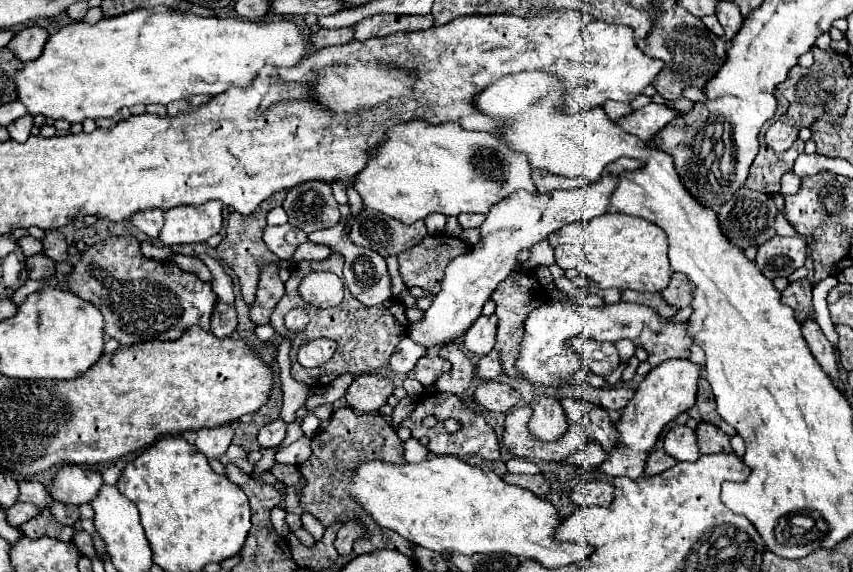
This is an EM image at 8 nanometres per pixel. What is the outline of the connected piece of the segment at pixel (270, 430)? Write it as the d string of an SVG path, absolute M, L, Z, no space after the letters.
M277 418L275 422L263 426L261 432L259 432L261 448L275 448L275 446L279 446L285 440L285 432L287 432L287 424L281 418Z

